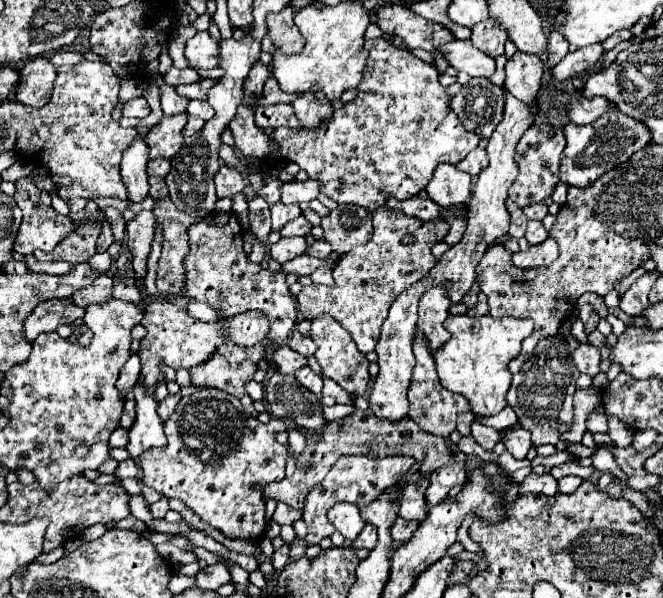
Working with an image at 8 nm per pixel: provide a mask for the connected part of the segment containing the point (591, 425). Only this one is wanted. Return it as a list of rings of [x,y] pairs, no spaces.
[[[598,412],[598,414],[590,414],[590,416],[588,416],[588,430],[590,430],[592,434],[596,434],[596,432],[608,432],[606,416],[604,416],[602,412]]]

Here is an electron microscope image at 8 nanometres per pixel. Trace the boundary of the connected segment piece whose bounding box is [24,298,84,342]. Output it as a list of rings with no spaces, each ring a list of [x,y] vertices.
[[[54,298],[38,304],[34,312],[26,318],[24,334],[32,342],[42,332],[56,332],[62,324],[74,324],[82,318],[84,310],[78,308],[72,298]]]

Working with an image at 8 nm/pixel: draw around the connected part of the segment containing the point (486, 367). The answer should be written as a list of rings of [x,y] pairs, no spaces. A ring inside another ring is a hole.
[[[462,314],[462,316],[448,316],[444,328],[452,336],[434,354],[440,384],[456,394],[462,394],[468,400],[474,416],[498,414],[506,406],[506,392],[512,384],[508,362],[514,356],[518,356],[522,340],[530,336],[534,328],[532,320],[492,318],[488,314],[480,318],[470,318],[468,314]]]

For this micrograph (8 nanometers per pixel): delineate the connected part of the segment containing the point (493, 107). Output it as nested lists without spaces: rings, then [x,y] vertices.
[[[474,78],[470,84],[462,86],[450,102],[450,108],[456,112],[464,128],[476,132],[482,138],[490,138],[494,126],[502,120],[504,114],[504,90],[492,86],[484,78]]]

